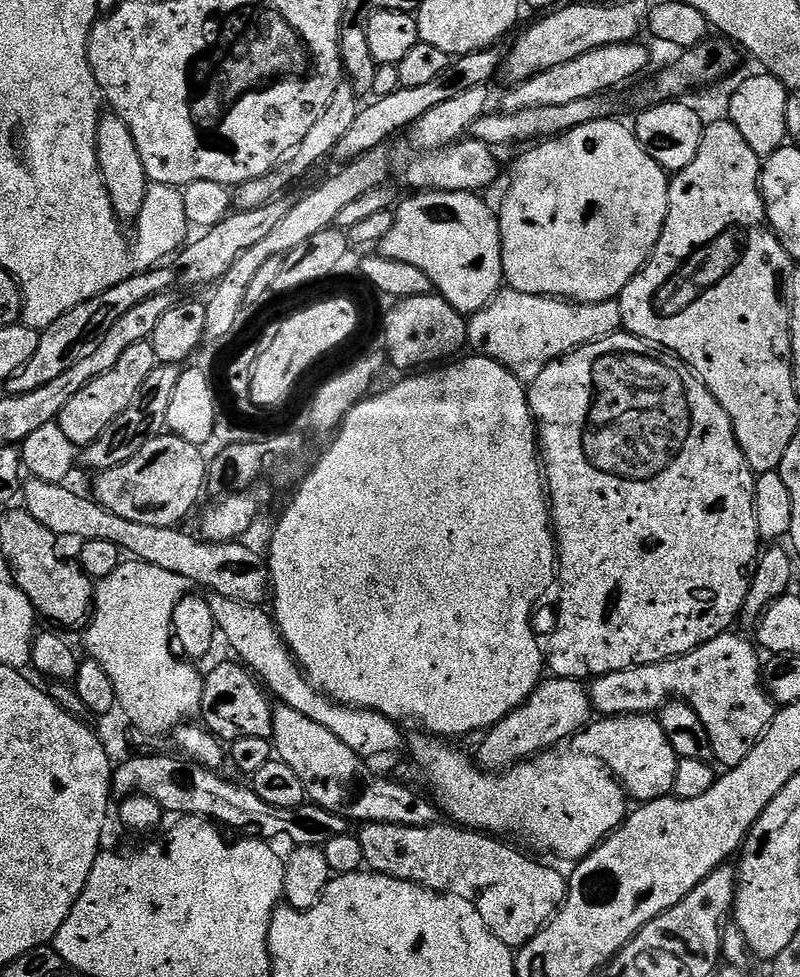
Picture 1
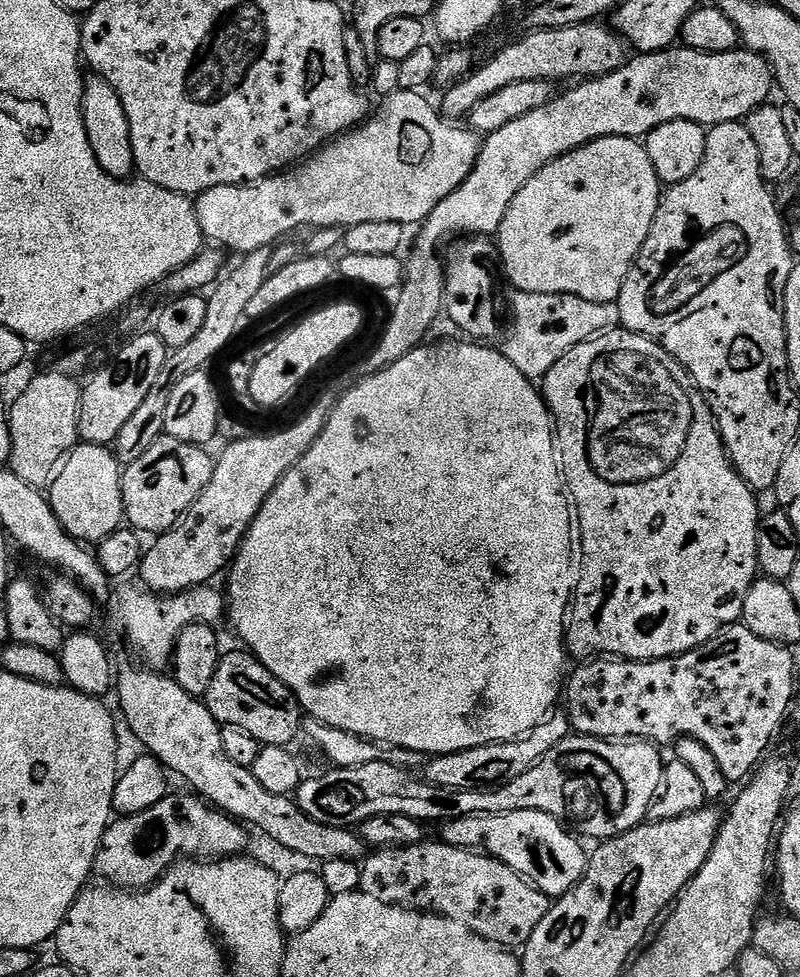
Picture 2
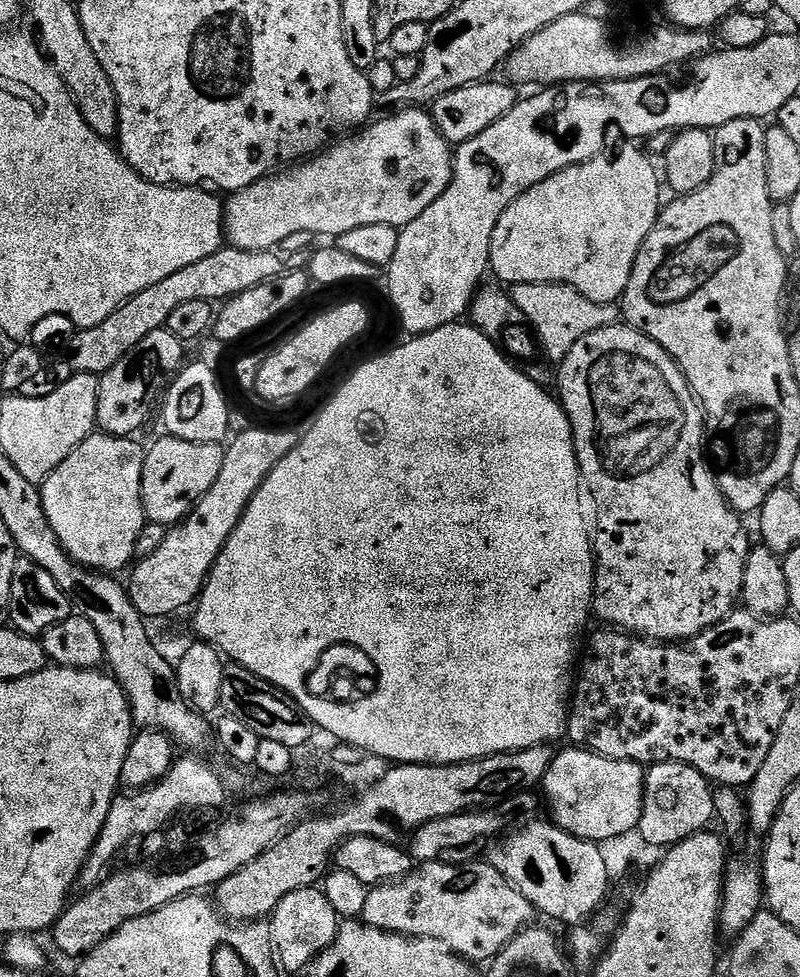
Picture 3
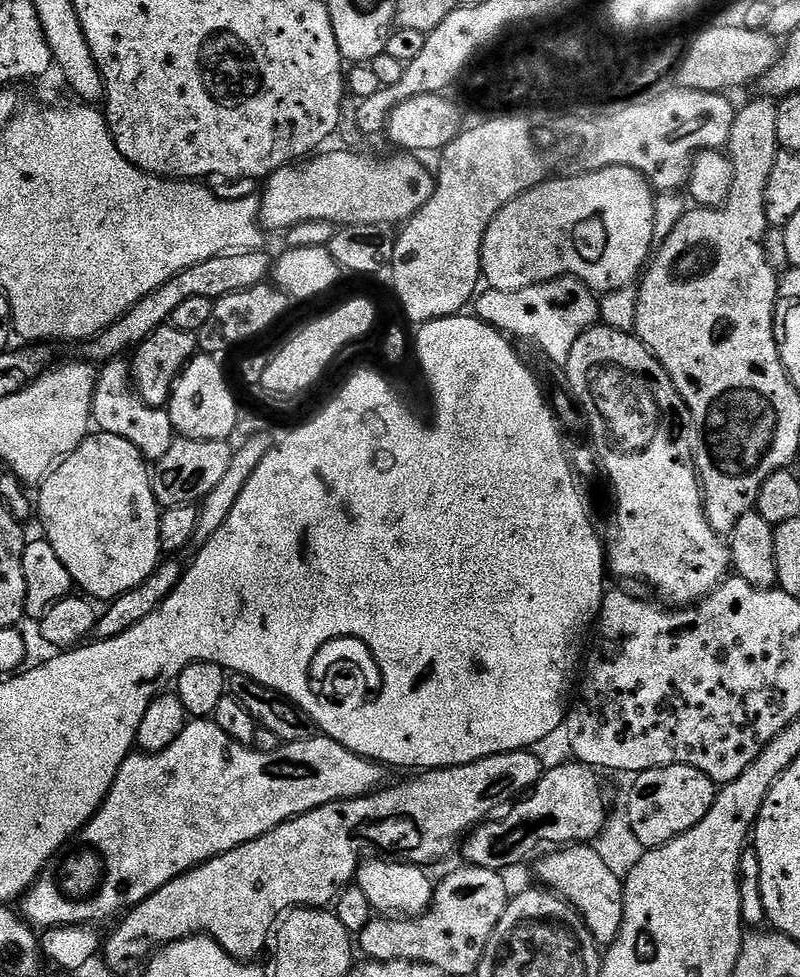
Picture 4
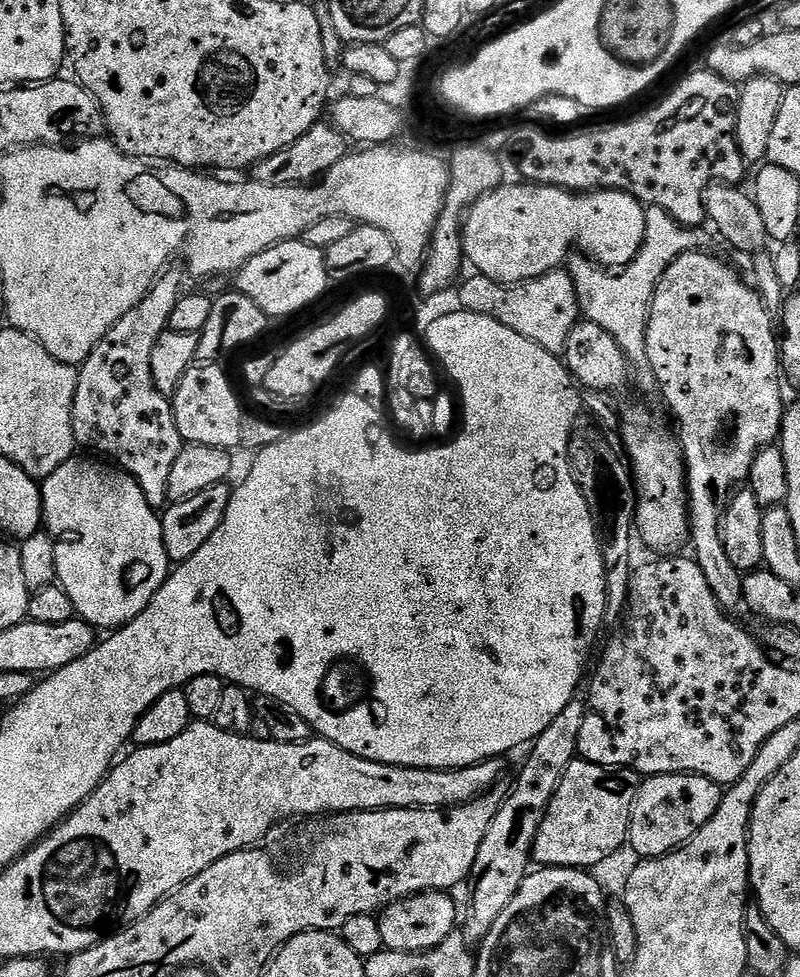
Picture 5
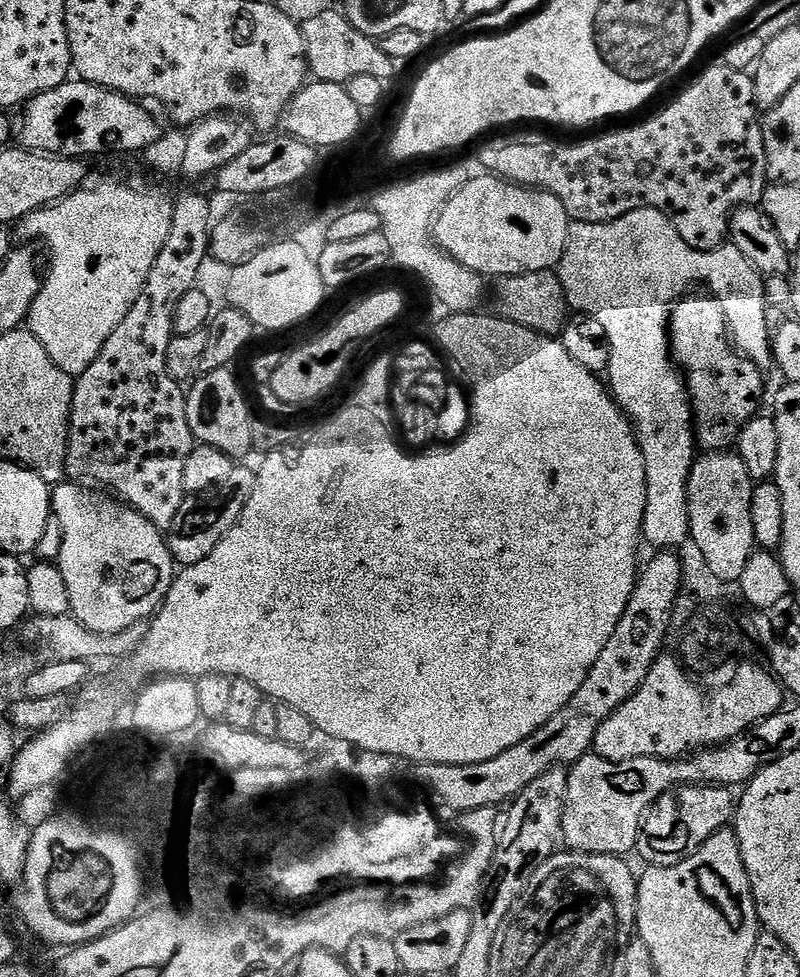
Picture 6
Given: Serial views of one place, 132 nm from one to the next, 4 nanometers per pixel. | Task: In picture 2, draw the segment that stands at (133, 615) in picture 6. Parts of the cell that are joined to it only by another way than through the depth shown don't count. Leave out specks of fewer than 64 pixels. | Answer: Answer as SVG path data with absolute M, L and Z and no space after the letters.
M77 443L50 486L54 514L75 540L99 542L125 523L122 465L111 447Z

